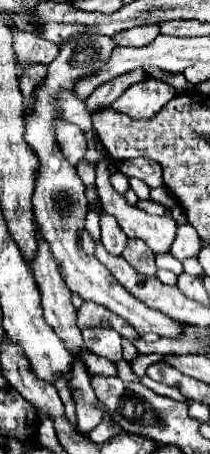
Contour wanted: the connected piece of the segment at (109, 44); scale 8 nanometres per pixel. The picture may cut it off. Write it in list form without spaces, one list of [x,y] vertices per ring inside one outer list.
[[[82,35],[80,39],[62,43],[58,57],[48,65],[48,75],[44,77],[44,83],[40,83],[40,87],[36,87],[36,95],[32,95],[32,115],[28,115],[28,105],[24,107],[24,139],[32,147],[40,163],[36,175],[36,191],[32,195],[34,215],[44,239],[50,243],[52,255],[60,265],[62,279],[70,291],[78,293],[82,299],[100,303],[112,313],[124,317],[140,335],[152,331],[160,337],[180,339],[180,335],[184,333],[182,323],[176,323],[174,319],[168,319],[168,315],[160,315],[160,311],[152,311],[150,307],[144,307],[144,303],[140,303],[138,299],[132,299],[132,295],[128,295],[128,291],[124,291],[124,287],[120,287],[120,283],[116,283],[116,279],[108,275],[108,269],[94,255],[86,255],[78,243],[80,231],[84,229],[88,203],[84,195],[84,183],[58,147],[54,121],[70,121],[84,132],[93,129],[91,113],[88,107],[84,107],[84,101],[76,99],[76,91],[72,91],[72,87],[76,87],[76,79],[92,75],[92,71],[100,71],[100,67],[108,63],[108,55],[112,55],[114,45],[114,37],[106,35]]]

